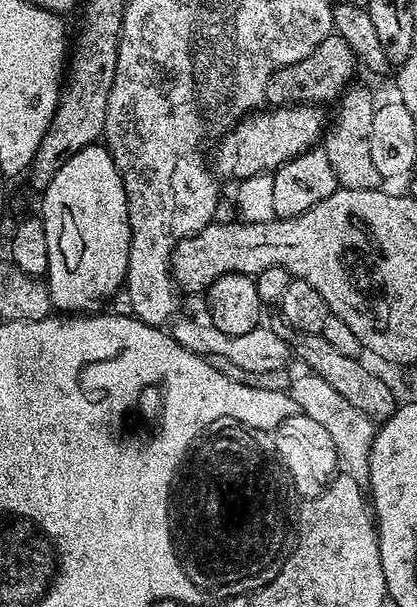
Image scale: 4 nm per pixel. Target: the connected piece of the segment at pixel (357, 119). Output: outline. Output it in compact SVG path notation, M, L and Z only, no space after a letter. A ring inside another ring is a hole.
M357 83L351 84L339 96L336 119L324 139L324 150L339 186L361 191L377 190L383 181L372 160L372 124L377 111L371 91Z

